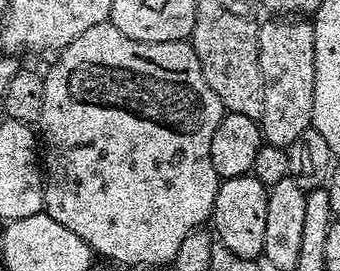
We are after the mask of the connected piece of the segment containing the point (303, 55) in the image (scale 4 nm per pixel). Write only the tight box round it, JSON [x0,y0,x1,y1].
[258,18,315,150]

